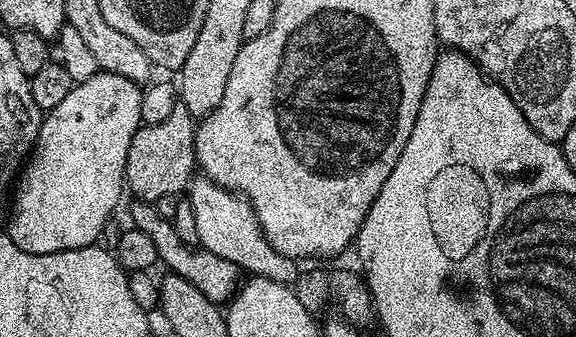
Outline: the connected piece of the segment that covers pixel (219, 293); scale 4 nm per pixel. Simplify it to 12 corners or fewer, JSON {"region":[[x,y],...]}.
{"region":[[133,201],[129,219],[151,237],[160,266],[225,305],[239,268],[179,241],[152,202]]}

